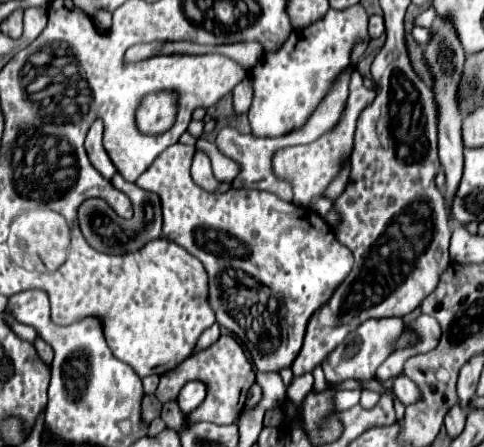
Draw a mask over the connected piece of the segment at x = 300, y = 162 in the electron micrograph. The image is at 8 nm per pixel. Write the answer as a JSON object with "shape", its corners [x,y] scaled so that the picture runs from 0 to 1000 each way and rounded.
{"shape":[[[729,159],[713,244],[705,248],[705,262],[688,280],[688,289],[680,298],[667,298],[663,311],[655,311],[638,324],[589,329],[564,347],[564,387],[572,387],[576,400],[597,405],[597,414],[605,423],[605,459],[634,463],[651,441],[659,441],[671,427],[671,414],[680,414],[680,405],[688,405],[688,396],[696,396],[696,378],[705,378],[705,360],[717,360],[729,342],[729,302],[733,302],[733,284],[738,284],[738,262],[746,257],[750,244],[758,244],[771,230],[771,221],[775,221],[775,204],[758,199],[750,190],[742,159]]]}

